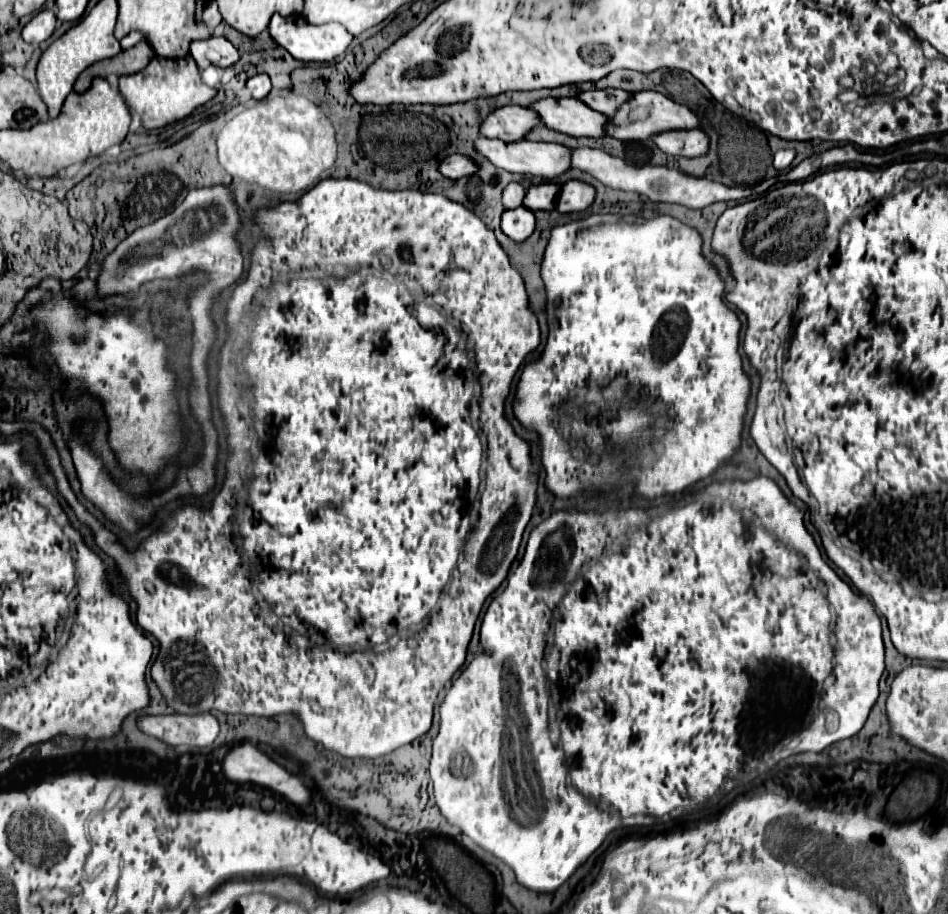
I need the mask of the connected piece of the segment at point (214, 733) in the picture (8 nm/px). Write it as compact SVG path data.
M169 714L169 716L143 716L139 728L171 746L209 746L219 736L219 722L213 714Z

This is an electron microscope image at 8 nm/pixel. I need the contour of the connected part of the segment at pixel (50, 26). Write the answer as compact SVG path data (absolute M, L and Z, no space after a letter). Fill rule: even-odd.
M43 10L39 14L35 14L35 18L25 24L25 28L21 30L21 36L27 44L41 44L45 42L55 30L55 14L51 10Z

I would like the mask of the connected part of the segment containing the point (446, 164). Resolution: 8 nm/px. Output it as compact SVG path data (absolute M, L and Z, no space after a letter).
M453 154L453 156L447 156L441 164L439 164L439 172L451 180L457 180L457 178L463 178L463 176L471 176L473 172L477 172L477 166L467 158L467 156L461 156L461 154Z

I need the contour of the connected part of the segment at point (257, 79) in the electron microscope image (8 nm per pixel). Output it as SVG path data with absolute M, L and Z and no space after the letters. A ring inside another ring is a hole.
M255 74L253 78L247 80L247 88L251 90L253 98L261 100L261 98L265 98L265 96L269 94L269 90L271 90L271 80L269 80L267 74Z

